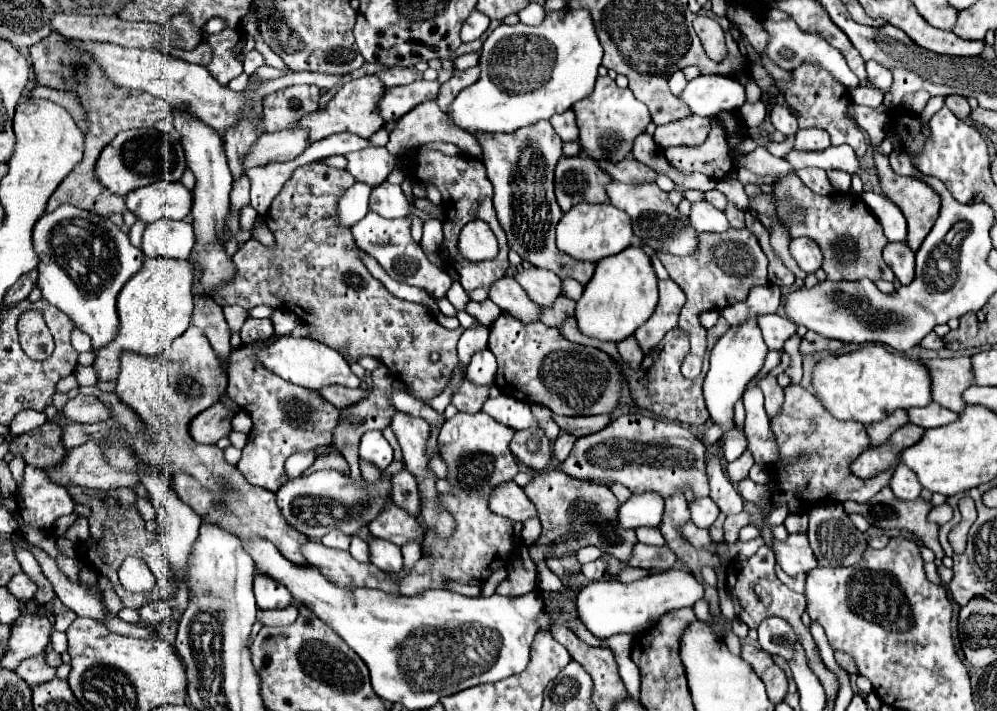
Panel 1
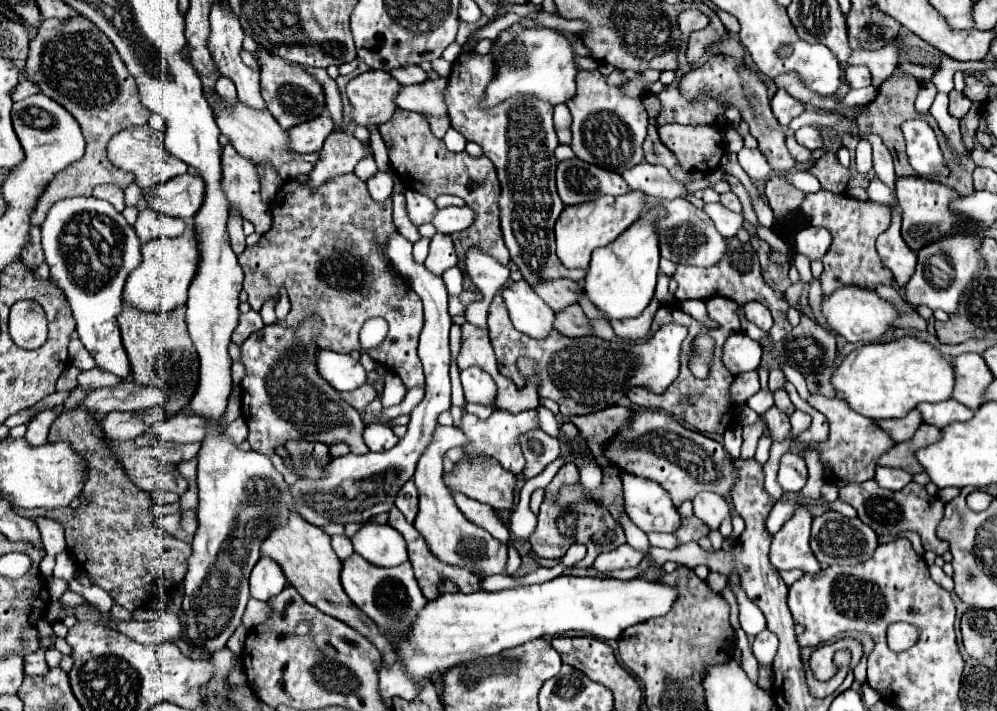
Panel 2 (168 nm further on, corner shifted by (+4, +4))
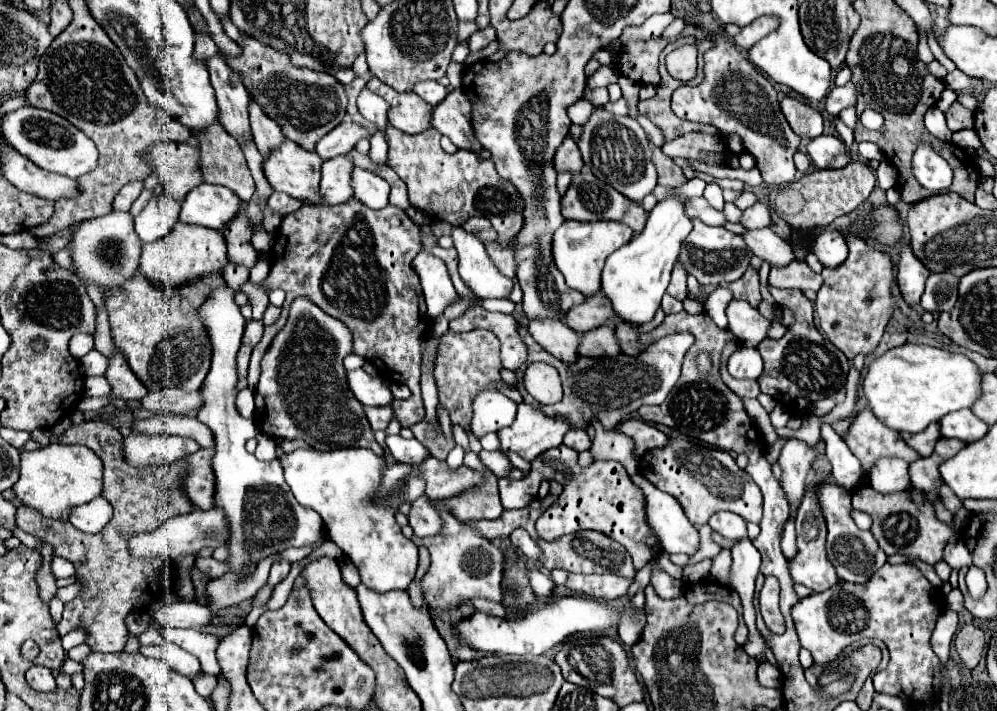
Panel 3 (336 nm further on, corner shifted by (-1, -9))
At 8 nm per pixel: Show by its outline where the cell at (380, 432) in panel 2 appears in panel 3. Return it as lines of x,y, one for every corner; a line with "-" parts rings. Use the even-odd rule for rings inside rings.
399,434
397,436
387,436
385,446
387,446
387,450
393,454
393,458
397,462
413,462
413,464
417,464
419,460
423,460
423,456
427,452
425,446
417,438
405,440

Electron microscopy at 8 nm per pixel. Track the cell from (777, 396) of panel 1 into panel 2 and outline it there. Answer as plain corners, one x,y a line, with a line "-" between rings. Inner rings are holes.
776,407
768,409
764,415
762,415
768,423
768,431
770,431
770,437
774,441
782,441
786,437
790,437
790,421
788,421
788,415
780,413

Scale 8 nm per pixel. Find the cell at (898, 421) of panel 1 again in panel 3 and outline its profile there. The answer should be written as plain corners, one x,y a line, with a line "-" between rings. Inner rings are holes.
929,424
923,432
917,434
909,434
909,432
901,432
901,438
905,440
905,444
909,444
913,450
917,450
921,456
931,456
935,440
939,440
939,424

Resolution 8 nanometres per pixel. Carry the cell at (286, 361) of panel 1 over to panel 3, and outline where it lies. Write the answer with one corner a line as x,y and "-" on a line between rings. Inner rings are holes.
363,368
347,370
347,384
353,396
363,406
387,406
393,400
393,394
383,384
383,380
377,376
369,376

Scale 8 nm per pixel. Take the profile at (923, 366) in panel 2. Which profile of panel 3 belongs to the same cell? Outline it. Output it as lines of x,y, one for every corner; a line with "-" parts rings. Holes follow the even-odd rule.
903,344
887,350
869,364
861,390
869,410
891,430
921,432
945,414
971,408
979,398
981,372
963,354
951,354
925,344

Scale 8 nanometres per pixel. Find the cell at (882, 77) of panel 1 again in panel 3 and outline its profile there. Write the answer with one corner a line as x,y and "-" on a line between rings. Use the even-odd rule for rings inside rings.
847,82
845,86
835,86
827,100
825,100
825,110
833,116
837,116
843,108
849,108
849,106
855,106
857,104
857,98
859,98
859,88
853,84
853,82

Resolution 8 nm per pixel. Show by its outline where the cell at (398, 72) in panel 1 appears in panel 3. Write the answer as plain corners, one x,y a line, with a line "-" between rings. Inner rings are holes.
433,80
419,82
419,84
413,88
413,92
415,92
417,96
421,96
421,98
423,98
427,104
431,104
431,106
439,104
439,102
447,96
447,88
441,86
439,82
433,82

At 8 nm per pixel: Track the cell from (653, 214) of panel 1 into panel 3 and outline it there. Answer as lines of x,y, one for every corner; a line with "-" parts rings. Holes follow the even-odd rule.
693,220
693,230
687,240
681,244
679,262
687,270
687,274
695,276
701,286
719,286
723,282
735,282
743,276
749,266
751,250
743,244
739,234
733,234
721,226
707,226
701,220
-
745,256
745,258
743,258

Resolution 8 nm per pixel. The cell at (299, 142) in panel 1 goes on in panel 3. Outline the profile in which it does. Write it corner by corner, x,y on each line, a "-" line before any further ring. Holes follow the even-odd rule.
343,120
337,128
333,128
329,134
325,134
317,146
315,146
315,152
321,160
329,160
333,156
339,156
339,154
347,154
355,144
357,140
365,138
367,132
353,124
351,120

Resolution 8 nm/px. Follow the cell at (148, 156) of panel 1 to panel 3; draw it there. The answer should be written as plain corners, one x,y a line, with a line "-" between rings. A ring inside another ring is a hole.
163,140
151,144
139,154
139,158
147,162
155,174
159,174
161,182
165,184
165,192
177,202
181,202
191,188
203,182
199,156
195,156
195,148
185,142
175,144
171,140

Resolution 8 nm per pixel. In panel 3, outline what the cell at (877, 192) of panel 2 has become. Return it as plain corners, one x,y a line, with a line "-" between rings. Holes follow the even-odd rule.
885,160
879,164
877,168
877,182
879,182
879,188
881,190
889,190
891,186
895,186
895,180
897,180
897,172
895,168
891,168

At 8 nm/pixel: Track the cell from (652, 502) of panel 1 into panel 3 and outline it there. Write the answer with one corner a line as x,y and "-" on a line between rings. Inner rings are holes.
635,474
631,476
633,484
637,488
641,488
643,496
645,496
645,520
649,524
649,528
653,530
657,542
661,544
663,552
667,554
673,554
673,552
683,552
687,556
695,554
697,548
699,548
699,534
697,534
697,528
687,520
681,504
667,492
661,492
659,488
655,488
653,484
649,484
647,480
643,480
641,474

